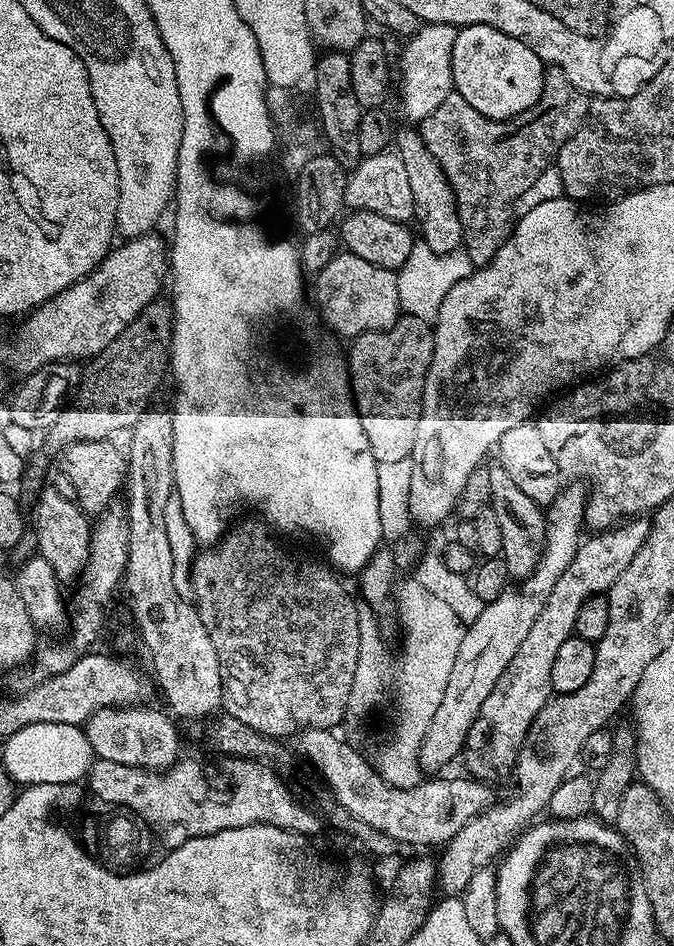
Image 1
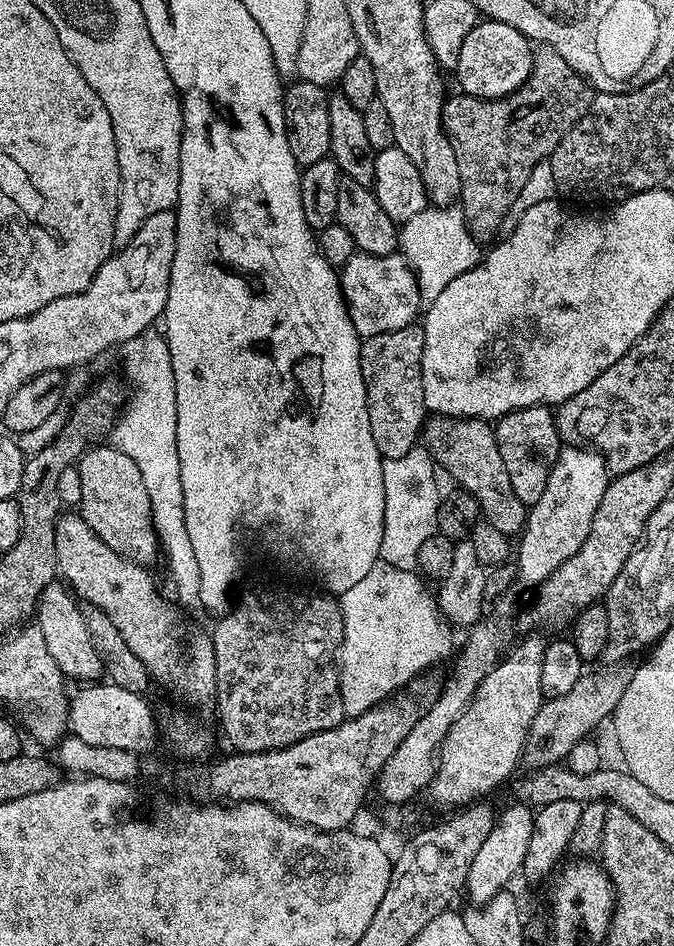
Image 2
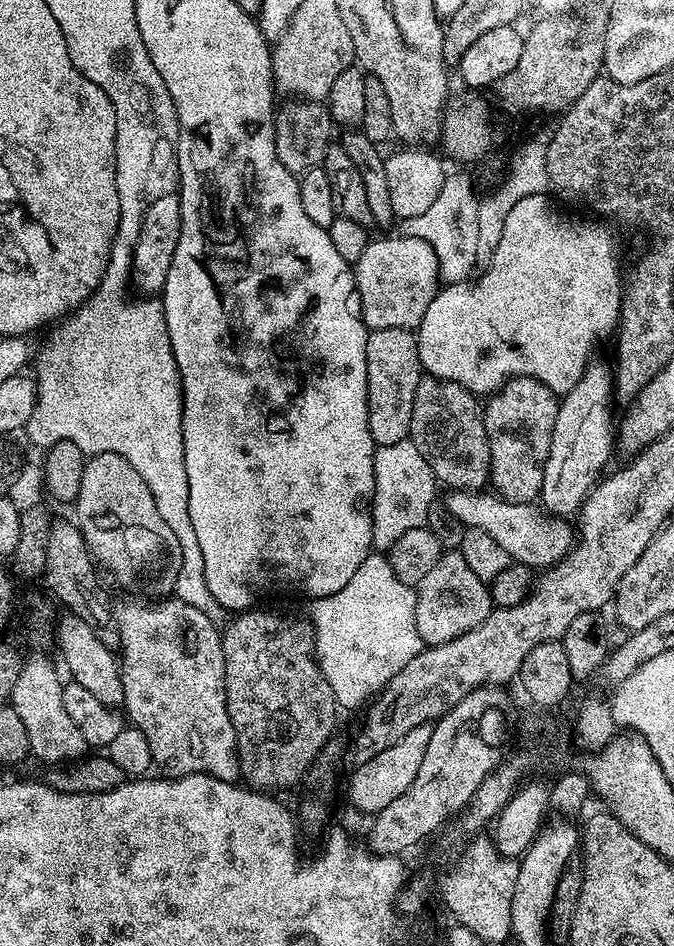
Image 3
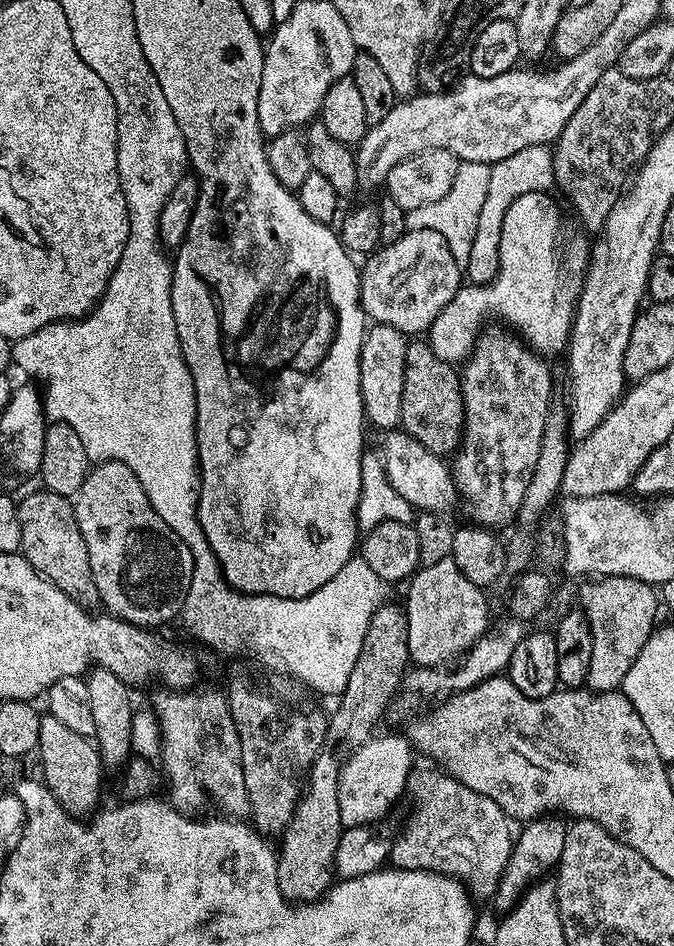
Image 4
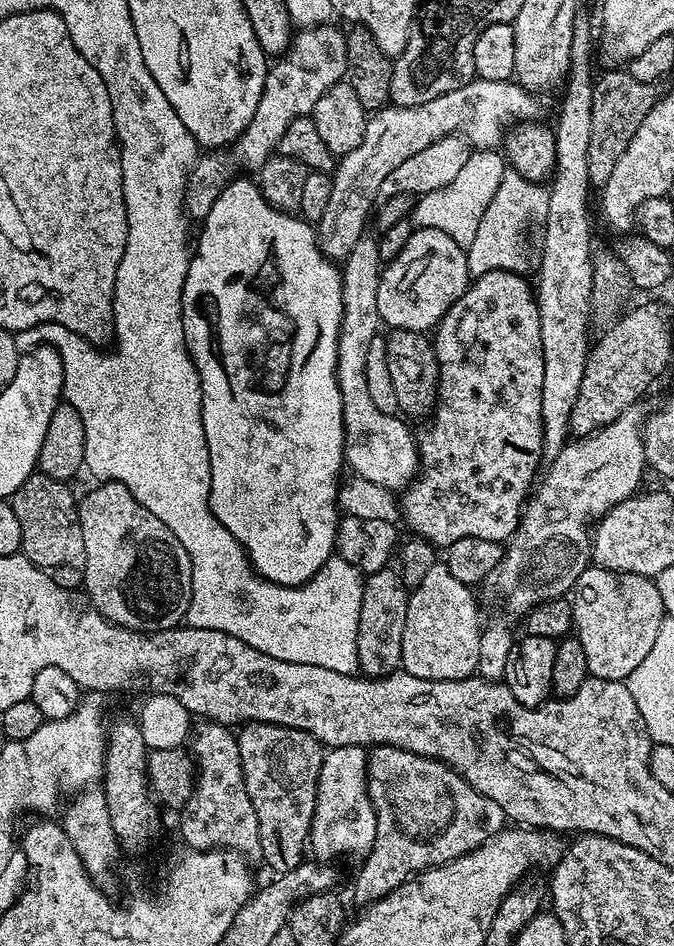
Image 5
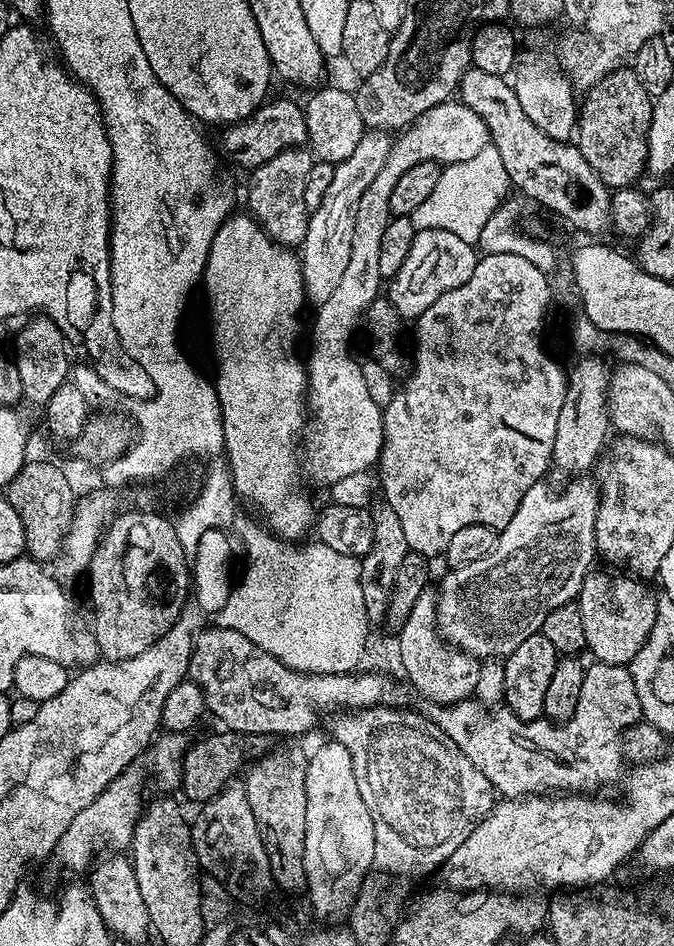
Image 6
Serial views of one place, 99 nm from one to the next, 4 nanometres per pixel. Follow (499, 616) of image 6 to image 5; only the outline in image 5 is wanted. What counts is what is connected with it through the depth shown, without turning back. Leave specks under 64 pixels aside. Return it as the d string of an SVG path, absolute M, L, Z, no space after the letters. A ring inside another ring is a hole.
M640 406L627 408L604 428L568 442L547 465L494 573L497 590L517 618L542 602L567 597L575 589L579 575L590 565L587 524L598 521L615 504L637 494L640 479L646 473L642 431L645 419L646 412Z

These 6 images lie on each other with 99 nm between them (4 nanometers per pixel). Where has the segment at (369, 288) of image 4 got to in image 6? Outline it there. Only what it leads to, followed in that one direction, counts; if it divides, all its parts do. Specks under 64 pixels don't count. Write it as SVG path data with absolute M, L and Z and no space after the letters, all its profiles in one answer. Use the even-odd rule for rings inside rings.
M419 230L410 246L410 254L406 254L406 262L402 262L402 270L391 277L386 288L387 299L392 301L402 318L415 318L422 315L442 294L450 290L458 290L464 282L470 282L470 274L474 274L474 266L478 252L473 245L462 242L462 238L450 234L450 230Z

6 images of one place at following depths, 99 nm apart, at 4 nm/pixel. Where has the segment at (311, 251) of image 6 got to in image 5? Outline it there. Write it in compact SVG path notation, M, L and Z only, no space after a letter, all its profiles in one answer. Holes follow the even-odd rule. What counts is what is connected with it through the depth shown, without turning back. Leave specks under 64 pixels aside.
M473 78L458 90L434 98L434 102L422 102L422 106L409 108L385 106L371 113L360 145L350 150L350 154L339 157L332 176L330 202L315 225L316 238L324 255L343 258L354 250L361 236L365 235L364 223L367 220L369 223L373 215L381 195L379 192L386 188L390 174L394 174L406 158L414 158L418 150L426 150L426 146L438 142L443 136L457 134L463 136L473 149L499 149L510 122L532 122L539 117L536 116L540 112L536 100L537 97L518 82Z

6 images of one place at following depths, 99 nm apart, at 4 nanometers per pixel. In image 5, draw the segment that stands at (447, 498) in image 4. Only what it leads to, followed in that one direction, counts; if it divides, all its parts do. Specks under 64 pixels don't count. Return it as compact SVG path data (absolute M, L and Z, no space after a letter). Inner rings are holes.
M372 234L361 236L360 240L350 250L350 254L342 260L342 322L340 323L340 341L338 342L338 362L336 363L336 374L340 381L340 393L344 403L344 434L346 443L344 446L344 459L347 467L363 479L377 483L378 486L391 490L403 490L416 479L420 467L420 450L417 437L411 432L405 421L399 415L387 416L374 406L370 399L370 389L366 387L366 350L370 342L378 335L378 329L382 321L378 314L378 282L382 271L380 258L380 245L377 237Z

